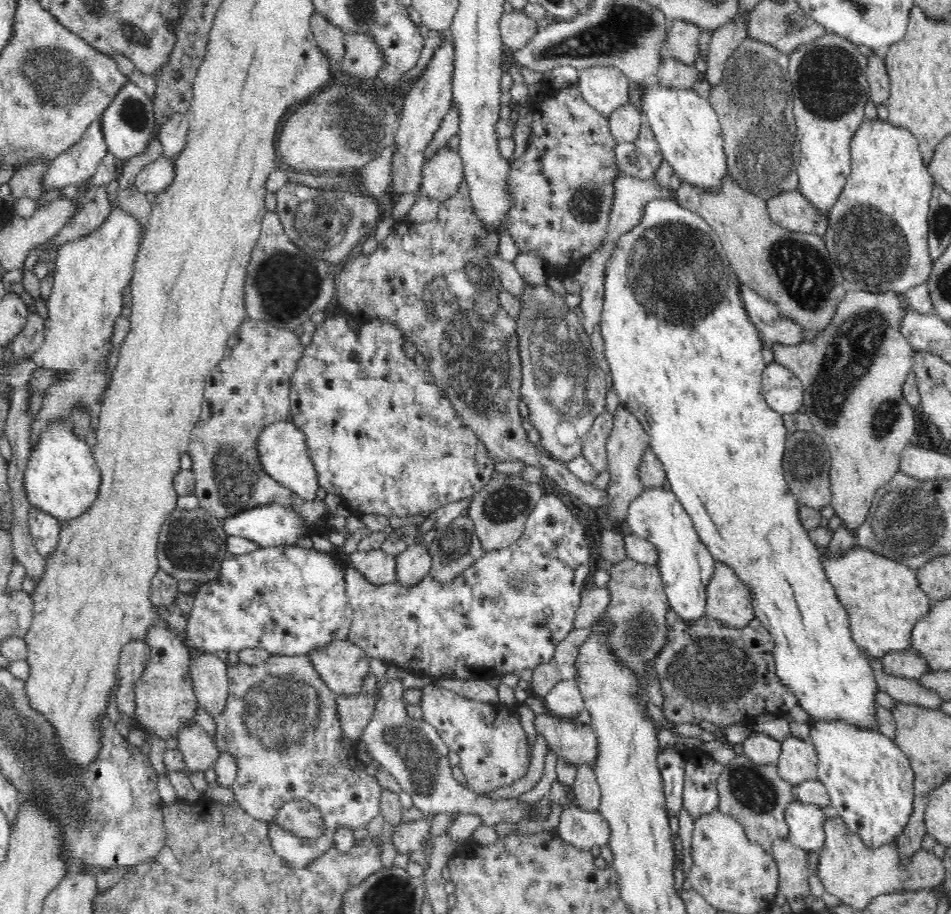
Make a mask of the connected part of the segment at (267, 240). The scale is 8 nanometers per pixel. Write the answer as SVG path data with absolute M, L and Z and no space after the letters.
M267 210L261 222L261 234L255 240L251 250L245 278L245 309L247 318L258 319L291 331L296 330L300 324L310 320L316 312L329 311L328 303L334 298L334 281L336 264L325 259L317 259L295 244L286 234L284 225L280 220L278 211Z

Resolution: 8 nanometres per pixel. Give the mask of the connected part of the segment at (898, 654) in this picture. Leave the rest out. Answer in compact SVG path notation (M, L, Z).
M914 646L887 654L882 659L886 664L886 671L906 678L919 680L934 671L930 662L922 654L922 651Z

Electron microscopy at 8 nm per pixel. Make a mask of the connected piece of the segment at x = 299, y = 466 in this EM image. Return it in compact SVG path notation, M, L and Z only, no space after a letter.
M277 421L264 426L255 439L255 447L262 473L306 502L317 500L319 482L305 450L304 435L293 426L293 422Z

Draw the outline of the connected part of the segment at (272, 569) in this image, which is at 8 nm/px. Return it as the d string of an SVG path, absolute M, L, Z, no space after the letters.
M280 546L280 547L266 547L266 548L260 548L258 547L256 550L253 550L252 552L246 553L246 554L233 554L228 555L226 559L224 559L224 562L220 565L220 570L218 571L218 574L216 575L216 578L213 578L211 581L207 581L204 583L197 592L193 594L193 608L189 614L189 617L187 618L187 626L186 626L186 634L188 636L188 645L190 646L190 651L192 654L192 657L195 657L196 652L194 651L194 648L198 648L198 650L205 650L207 653L214 654L215 652L218 652L219 650L226 650L229 652L238 652L242 649L266 649L271 652L271 654L274 653L282 653L286 655L293 655L293 654L303 654L306 655L307 652L318 645L326 644L328 641L340 641L342 638L346 639L348 631L350 630L351 624L352 624L352 617L353 617L353 610L350 604L350 601L348 600L348 597L345 593L345 582L343 579L343 570L332 559L331 555L329 553L323 553L321 551L317 551L316 549L303 549L298 546Z

